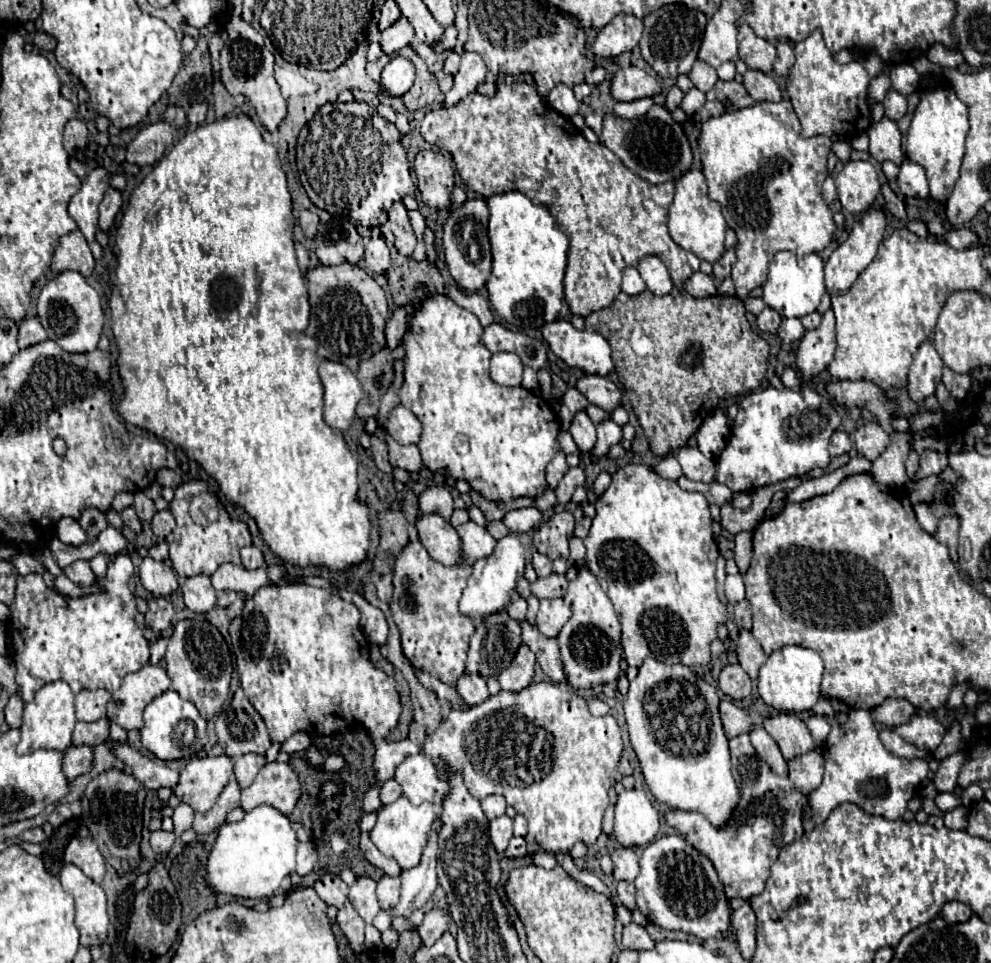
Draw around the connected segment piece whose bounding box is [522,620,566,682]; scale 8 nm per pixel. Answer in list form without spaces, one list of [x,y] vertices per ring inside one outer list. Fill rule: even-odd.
[[[524,620],[522,622],[522,640],[536,654],[536,660],[540,662],[544,674],[548,674],[552,682],[566,682],[566,674],[564,674],[564,668],[562,668],[558,642],[554,638],[540,636],[538,628]]]

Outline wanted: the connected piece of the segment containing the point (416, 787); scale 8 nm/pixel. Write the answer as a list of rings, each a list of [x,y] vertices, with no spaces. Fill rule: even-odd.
[[[426,754],[408,756],[404,764],[394,774],[396,782],[402,786],[404,796],[414,805],[428,801],[437,805],[442,804],[444,794],[448,792],[446,780],[440,778],[440,772],[432,764],[432,760]]]

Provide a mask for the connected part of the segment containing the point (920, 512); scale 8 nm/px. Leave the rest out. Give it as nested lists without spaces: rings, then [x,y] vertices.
[[[916,504],[916,506],[914,506],[914,512],[916,512],[916,518],[918,518],[920,526],[922,526],[928,534],[934,534],[938,520],[936,520],[936,516],[932,514],[932,510],[928,508],[928,504]]]

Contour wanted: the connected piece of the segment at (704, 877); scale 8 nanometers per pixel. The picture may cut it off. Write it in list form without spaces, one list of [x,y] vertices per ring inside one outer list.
[[[670,834],[650,842],[640,856],[640,874],[634,880],[636,902],[648,922],[664,930],[682,930],[700,940],[722,938],[730,928],[730,910],[724,886],[708,856],[700,854],[682,836]]]

